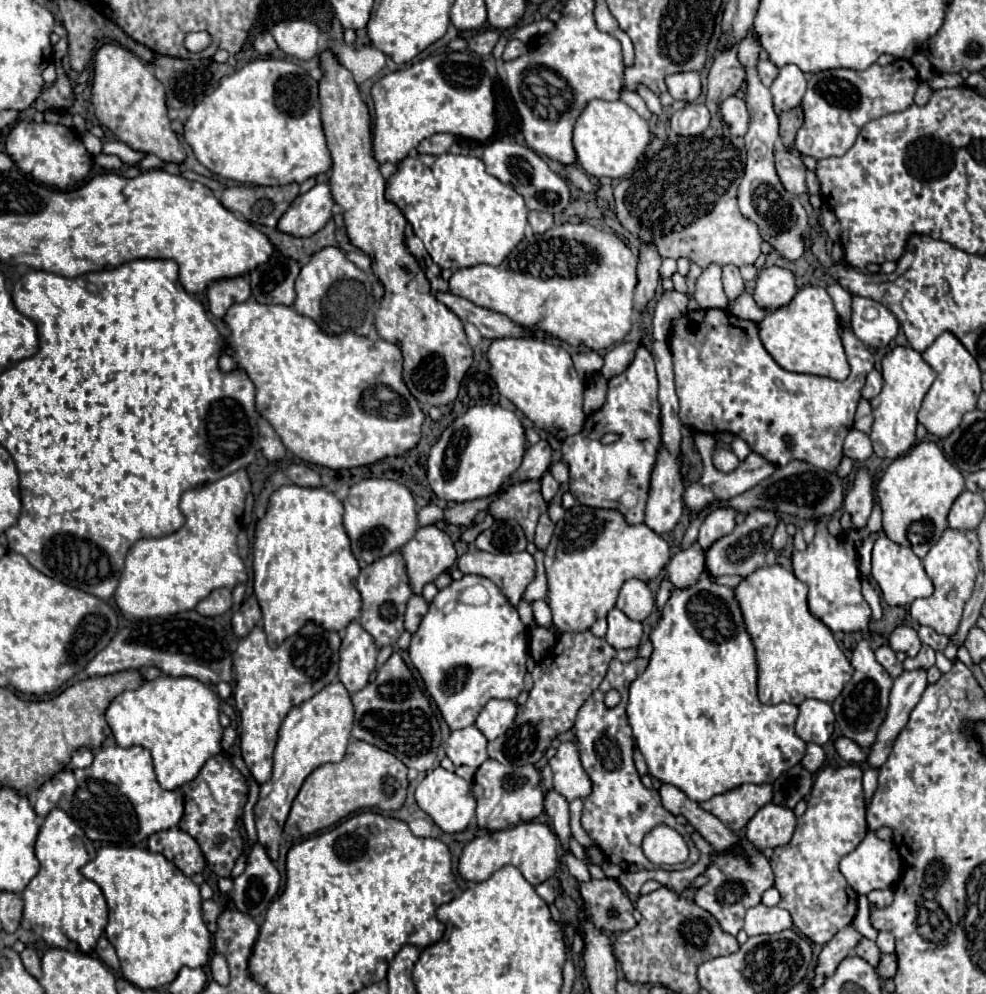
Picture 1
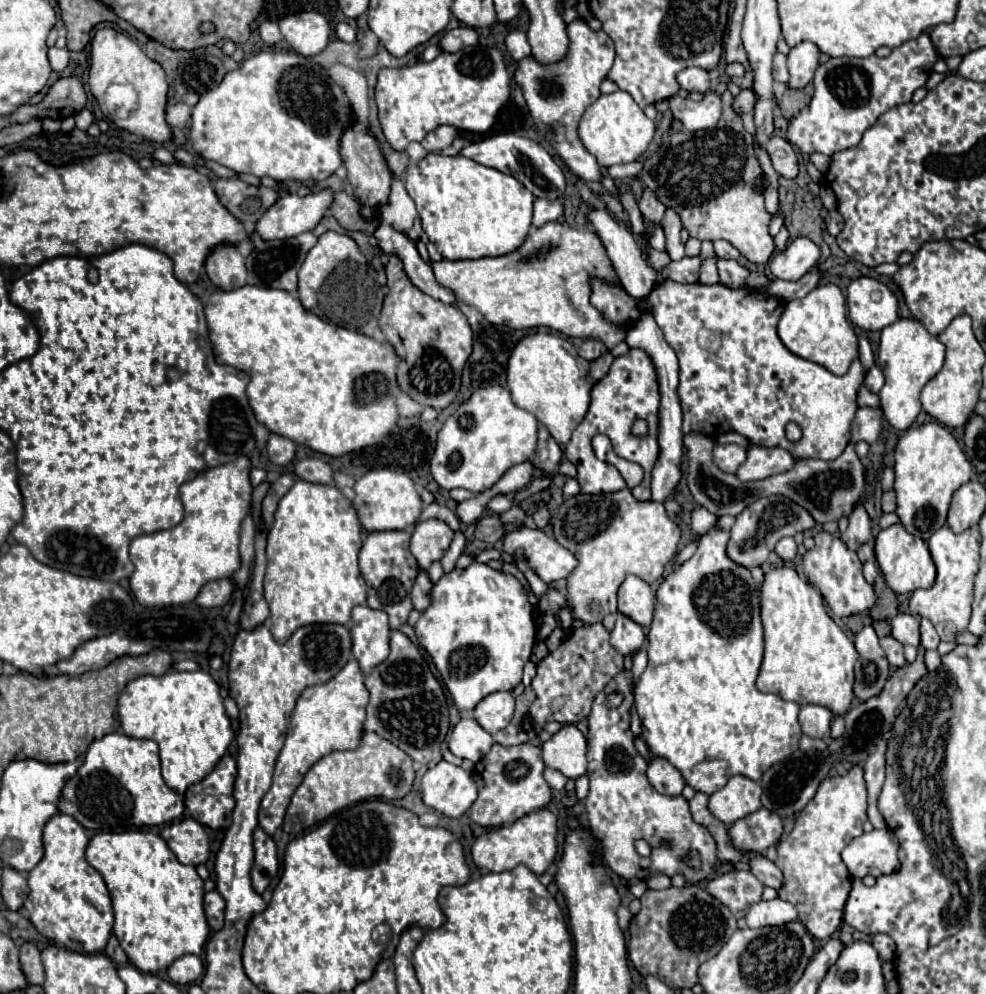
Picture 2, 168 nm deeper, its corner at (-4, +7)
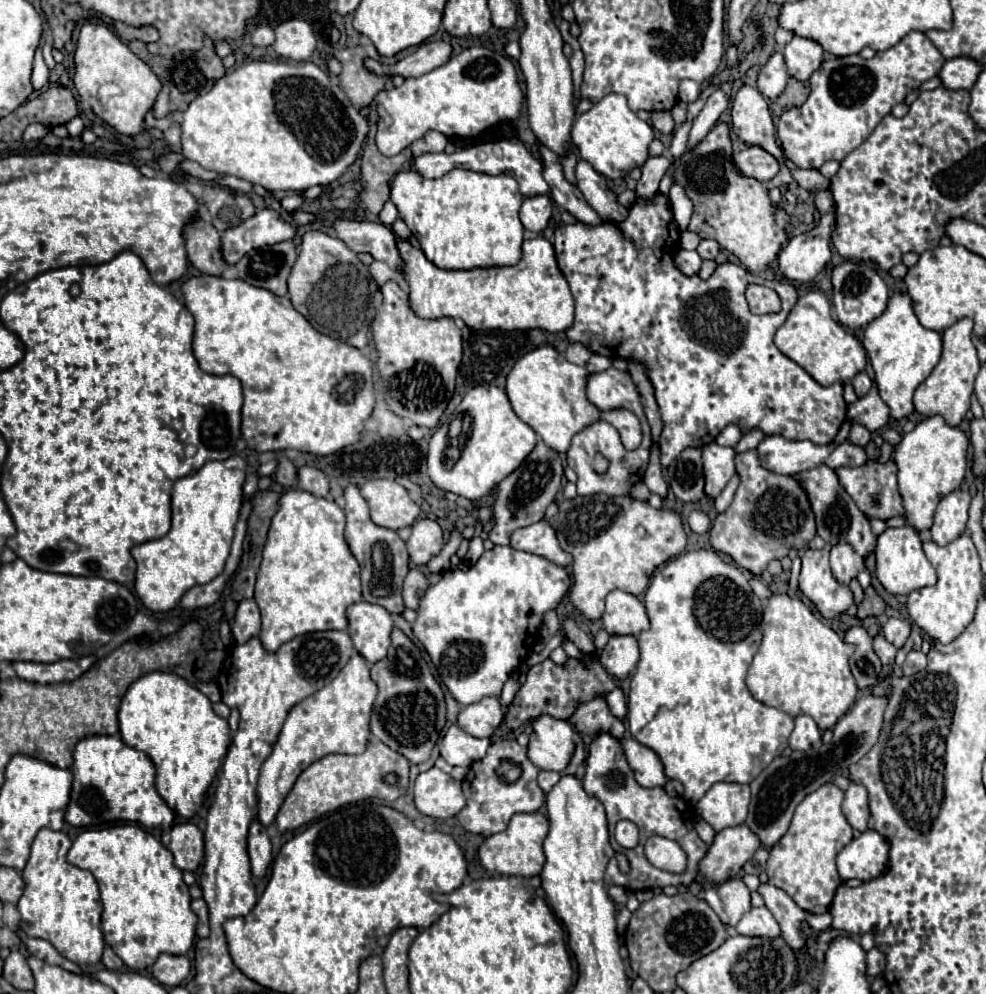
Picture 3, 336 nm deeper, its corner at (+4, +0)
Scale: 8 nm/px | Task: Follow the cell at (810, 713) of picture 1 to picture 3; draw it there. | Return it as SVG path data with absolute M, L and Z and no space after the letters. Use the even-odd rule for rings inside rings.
M809 715L795 717L795 729L789 737L789 747L793 751L807 751L813 743L821 741L821 731Z

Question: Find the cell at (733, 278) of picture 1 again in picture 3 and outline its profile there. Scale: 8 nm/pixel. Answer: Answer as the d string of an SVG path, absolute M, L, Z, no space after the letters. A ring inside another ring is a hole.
M703 239L697 247L697 253L701 255L701 259L715 259L719 255L719 243L713 239Z

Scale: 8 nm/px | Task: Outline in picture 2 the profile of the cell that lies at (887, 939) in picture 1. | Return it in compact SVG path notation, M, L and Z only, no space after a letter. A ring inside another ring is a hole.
M875 934L873 936L873 946L879 952L881 960L893 960L893 952L895 952L895 942L889 934Z

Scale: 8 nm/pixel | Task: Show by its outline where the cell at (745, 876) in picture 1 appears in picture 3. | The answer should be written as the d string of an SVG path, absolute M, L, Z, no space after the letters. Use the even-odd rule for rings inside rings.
M729 879L721 885L707 887L703 891L703 899L711 905L711 909L719 915L725 925L733 927L751 909L749 889L741 879Z

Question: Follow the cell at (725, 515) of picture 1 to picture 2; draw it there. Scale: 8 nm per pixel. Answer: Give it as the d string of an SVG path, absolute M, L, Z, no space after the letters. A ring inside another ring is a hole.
M713 526L701 536L693 558L661 582L655 616L647 634L649 664L635 688L635 706L643 722L643 740L651 754L669 760L693 790L709 796L721 790L735 774L761 780L773 764L785 760L799 748L803 736L797 722L799 704L783 700L777 694L763 694L755 686L763 660L759 586L747 568L727 558L727 540L729 530Z

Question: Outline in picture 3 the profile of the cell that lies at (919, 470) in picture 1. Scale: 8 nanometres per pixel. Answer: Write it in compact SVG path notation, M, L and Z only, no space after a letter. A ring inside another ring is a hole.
M933 415L923 419L909 431L903 441L895 447L895 463L899 467L899 491L903 497L905 517L909 525L917 531L925 531L933 523L933 513L941 497L955 491L967 471L967 447L969 437L959 429L945 423L941 415Z

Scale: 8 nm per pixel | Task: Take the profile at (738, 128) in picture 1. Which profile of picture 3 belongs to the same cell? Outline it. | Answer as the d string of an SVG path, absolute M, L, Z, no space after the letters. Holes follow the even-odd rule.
M741 87L733 97L731 127L743 143L765 149L781 165L785 165L785 155L777 145L773 115L767 107L767 101L755 87Z

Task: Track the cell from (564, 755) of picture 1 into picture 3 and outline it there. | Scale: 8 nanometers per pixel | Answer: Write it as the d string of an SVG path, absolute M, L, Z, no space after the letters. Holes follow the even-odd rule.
M539 715L531 723L533 733L529 735L527 757L545 771L565 771L573 751L575 731L563 719L553 719L549 715Z

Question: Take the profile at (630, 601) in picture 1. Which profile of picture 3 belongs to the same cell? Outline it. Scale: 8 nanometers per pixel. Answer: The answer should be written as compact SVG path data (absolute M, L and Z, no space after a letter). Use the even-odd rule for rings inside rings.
M619 589L607 595L607 607L601 621L603 621L603 629L609 635L637 637L641 631L649 627L645 605L635 595Z

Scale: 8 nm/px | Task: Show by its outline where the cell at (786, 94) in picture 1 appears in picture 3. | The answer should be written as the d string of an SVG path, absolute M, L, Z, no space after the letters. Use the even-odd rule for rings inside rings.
M795 35L783 49L789 75L793 75L799 81L807 81L813 71L817 71L823 63L823 47L813 41Z

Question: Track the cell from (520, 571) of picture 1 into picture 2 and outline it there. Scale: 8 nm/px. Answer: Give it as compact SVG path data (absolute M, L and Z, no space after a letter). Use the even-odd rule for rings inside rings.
M527 526L507 534L501 550L523 560L547 584L567 578L577 566L577 558L561 548L555 538L547 536L543 530L531 530Z

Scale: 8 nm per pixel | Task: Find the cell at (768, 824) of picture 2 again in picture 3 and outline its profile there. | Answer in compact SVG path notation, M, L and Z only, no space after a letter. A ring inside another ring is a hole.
M745 825L727 827L719 831L705 857L699 861L699 871L695 881L697 883L709 881L717 885L737 877L745 861L749 861L759 847L761 841Z

